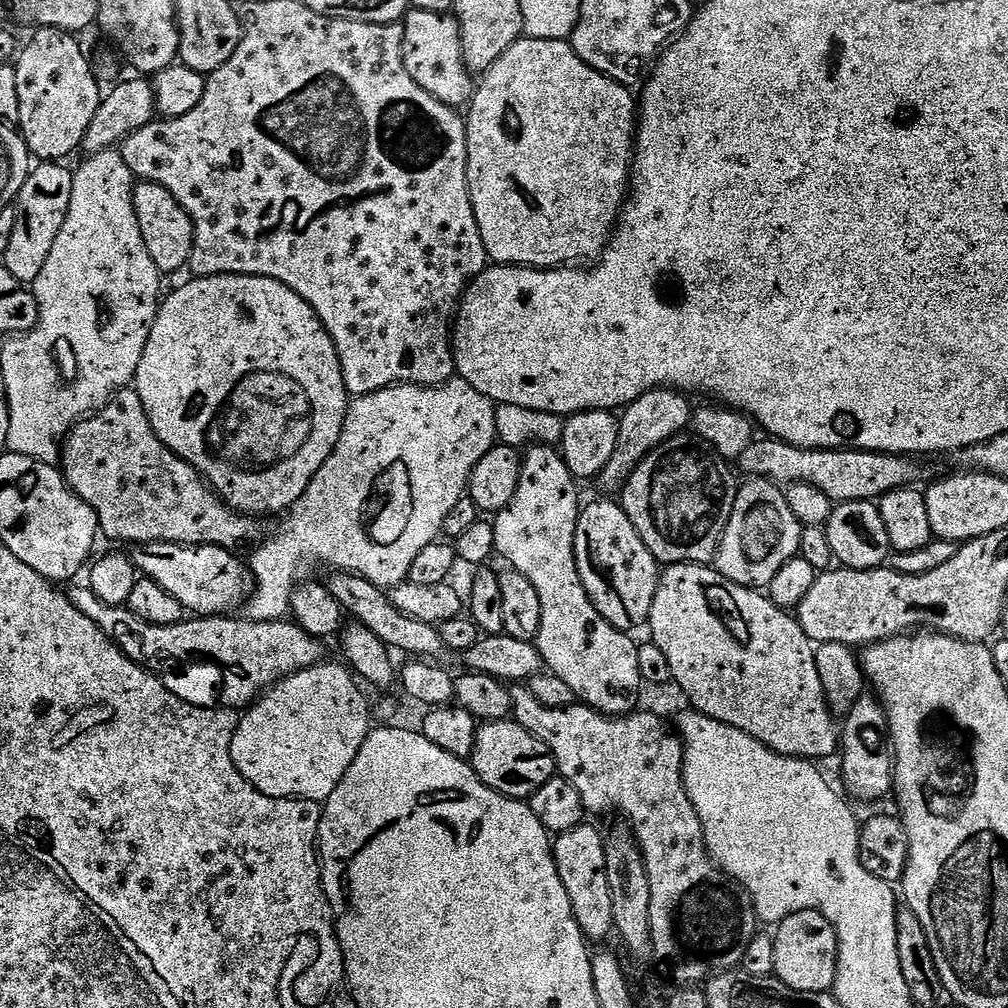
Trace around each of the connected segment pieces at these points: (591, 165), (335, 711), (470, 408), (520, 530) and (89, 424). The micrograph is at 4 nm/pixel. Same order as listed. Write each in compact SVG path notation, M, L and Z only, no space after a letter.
M568 40L514 41L507 50L483 73L481 82L473 91L466 108L468 129L468 193L474 206L474 218L482 234L482 242L488 251L489 261L500 266L523 266L525 268L558 268L572 266L576 260L595 261L607 248L612 233L624 210L630 192L630 177L634 159L634 137L638 127L638 100L633 89L610 79L606 74L594 70L572 49Z
M321 662L315 664L313 668L295 672L292 676L287 676L285 680L279 680L277 684L267 689L267 691L243 713L245 716L241 715L236 721L236 731L232 733L232 761L234 762L234 766L259 792L266 794L270 798L274 798L275 800L315 800L317 802L328 800L330 794L334 794L338 782L342 782L346 770L350 770L350 766L354 762L358 750L362 748L362 742L366 742L370 731L370 723L368 724L368 716L370 720L370 704L368 708L367 698L360 693L361 685L358 683L357 677L353 675L343 663L328 663L329 662Z
M453 378L444 384L435 386L421 386L418 384L394 384L390 388L383 388L377 392L371 392L365 396L355 397L349 403L348 413L342 426L342 434L326 462L314 474L310 486L298 498L298 502L287 513L284 525L281 526L280 532L276 532L261 548L256 548L252 552L252 564L250 562L250 576L254 581L254 591L247 597L246 612L247 619L257 620L258 622L274 622L283 620L289 615L290 609L288 599L292 597L292 590L298 583L300 571L303 570L304 564L311 560L317 560L320 564L329 564L329 569L339 570L341 572L353 572L356 576L366 578L374 586L390 590L394 586L405 583L408 579L408 571L414 563L414 558L418 558L421 550L426 550L426 546L437 543L441 535L446 520L446 514L458 506L458 502L465 499L468 490L468 480L472 476L474 466L486 458L486 454L491 448L496 447L498 441L496 438L496 410L497 405L488 397L483 396L474 386L470 386L465 380Z
M543 442L529 447L520 461L520 477L514 498L510 498L507 508L494 516L496 552L512 563L509 564L511 571L530 578L534 590L538 590L538 602L542 602L542 622L534 643L540 651L543 667L562 678L562 682L574 690L579 703L604 716L627 716L637 707L636 699L642 689L638 674L638 644L632 641L629 633L619 632L602 618L602 614L598 614L582 586L574 554L574 534L582 507L576 487L576 477L570 474L563 456L555 447Z
M132 386L121 388L99 412L81 420L75 428L69 431L67 436L63 437L62 475L64 481L67 482L69 488L72 489L72 493L78 498L82 498L82 502L86 502L86 506L90 506L94 510L94 514L100 523L100 532L103 533L103 535L108 535L112 540L121 540L122 543L128 544L127 546L166 542L167 544L213 544L219 548L236 550L239 549L239 544L244 544L247 540L252 540L256 536L257 521L253 519L253 517L232 511L232 509L208 487L207 483L205 483L195 468L184 463L180 457L176 456L157 438L154 434L154 430L150 426L148 416L144 413L144 407L138 398L136 389Z

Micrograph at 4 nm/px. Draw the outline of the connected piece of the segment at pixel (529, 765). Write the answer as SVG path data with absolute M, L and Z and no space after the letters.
M511 718L490 720L477 727L470 763L476 777L486 786L490 786L490 790L512 800L527 801L557 775L556 763L548 747Z

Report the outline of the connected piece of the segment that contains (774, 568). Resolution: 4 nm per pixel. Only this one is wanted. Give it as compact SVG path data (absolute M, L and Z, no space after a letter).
M755 478L744 483L736 489L734 510L720 539L714 567L730 582L764 590L786 562L797 559L802 526L786 506L786 498L777 485Z

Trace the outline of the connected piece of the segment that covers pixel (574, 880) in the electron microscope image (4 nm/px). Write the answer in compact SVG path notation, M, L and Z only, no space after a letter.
M585 822L574 830L559 833L552 846L562 886L566 886L566 894L570 894L570 906L574 910L574 918L589 941L604 940L608 935L611 937L614 932L610 906L610 881L606 879L604 842L605 837L600 836L599 830L591 822Z

